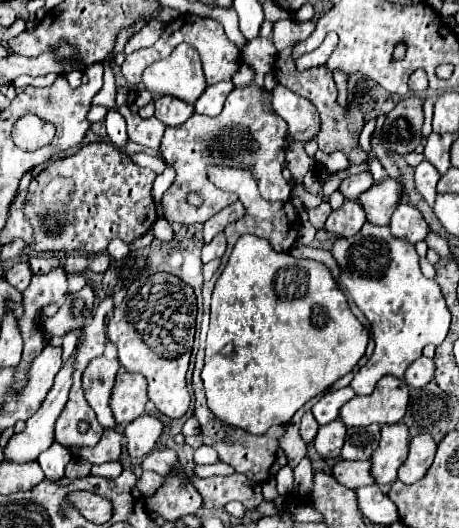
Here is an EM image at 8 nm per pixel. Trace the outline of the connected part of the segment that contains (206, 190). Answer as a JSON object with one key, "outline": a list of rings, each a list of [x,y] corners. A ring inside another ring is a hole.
{"outline":[[[248,85],[248,87],[242,87],[242,89],[232,89],[232,93],[228,95],[228,99],[226,99],[226,105],[224,105],[224,111],[220,113],[220,115],[216,115],[216,117],[206,117],[206,115],[198,115],[198,113],[194,113],[184,125],[180,125],[180,127],[168,127],[166,131],[164,131],[164,137],[162,137],[162,145],[160,145],[160,153],[162,153],[162,157],[164,157],[164,161],[168,163],[168,165],[172,165],[174,169],[176,169],[176,181],[174,181],[174,185],[164,193],[164,197],[162,197],[162,203],[160,203],[160,207],[162,207],[162,217],[168,221],[168,223],[206,223],[210,217],[214,217],[218,211],[222,211],[224,207],[228,207],[230,203],[234,203],[238,197],[236,195],[232,195],[232,193],[224,193],[222,189],[218,189],[210,179],[208,179],[208,175],[206,175],[206,169],[208,169],[208,165],[212,165],[212,159],[224,159],[230,151],[234,151],[236,155],[238,153],[242,153],[242,167],[250,167],[250,171],[252,171],[252,175],[256,177],[256,181],[260,183],[260,195],[264,197],[266,201],[288,201],[290,199],[290,191],[292,191],[292,187],[294,187],[294,181],[292,181],[292,177],[288,175],[288,171],[286,171],[286,175],[284,175],[284,153],[286,153],[286,145],[288,145],[288,141],[286,141],[286,135],[288,135],[288,125],[282,121],[282,117],[278,117],[274,111],[266,111],[266,105],[270,103],[270,99],[272,99],[272,93],[270,91],[266,91],[266,89],[262,89],[262,87],[258,87],[258,85]],[[188,193],[198,193],[200,197],[202,197],[202,205],[200,207],[194,207],[194,205],[190,205],[188,201],[186,201],[186,197],[188,197]]]}

